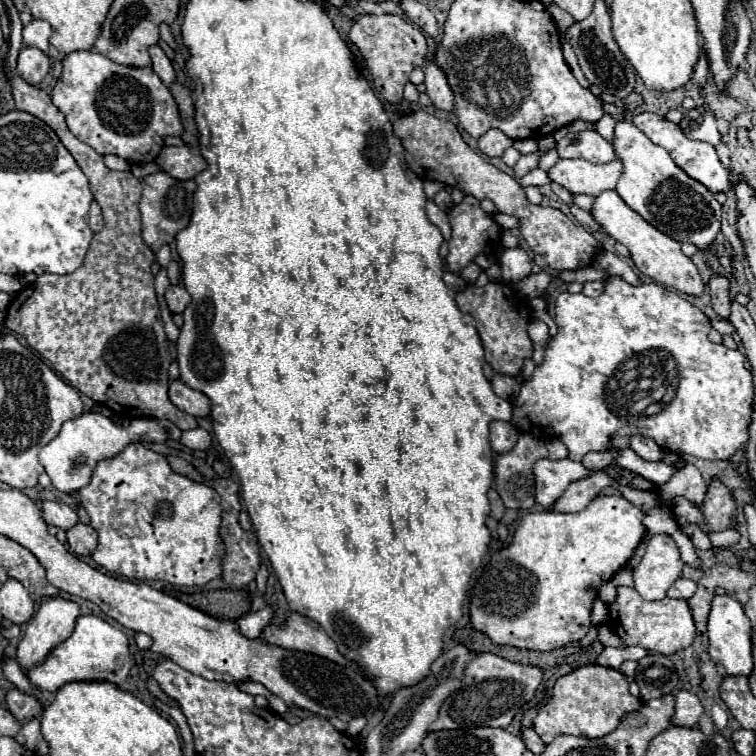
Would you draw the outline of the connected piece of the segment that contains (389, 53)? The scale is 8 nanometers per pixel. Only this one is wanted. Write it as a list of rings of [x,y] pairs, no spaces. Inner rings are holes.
[[[364,15],[352,25],[348,37],[362,51],[366,67],[382,97],[390,103],[402,101],[402,89],[410,81],[410,73],[426,61],[428,45],[422,31],[398,15]]]

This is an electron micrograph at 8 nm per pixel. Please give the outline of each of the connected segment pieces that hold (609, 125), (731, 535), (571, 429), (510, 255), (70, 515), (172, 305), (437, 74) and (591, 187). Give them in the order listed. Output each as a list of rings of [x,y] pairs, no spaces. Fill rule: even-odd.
[[[604,115],[604,117],[596,123],[594,131],[596,131],[596,133],[600,133],[606,141],[612,141],[612,135],[614,135],[614,125],[616,125],[616,119],[614,119],[612,115]]]
[[[728,529],[728,531],[722,531],[722,533],[714,533],[712,531],[712,533],[708,533],[708,537],[710,537],[712,543],[718,543],[718,549],[734,545],[740,539],[740,535],[734,529]]]
[[[610,277],[604,283],[604,293],[596,299],[586,297],[584,293],[560,293],[556,299],[556,315],[554,315],[558,333],[556,337],[550,341],[550,347],[546,349],[544,355],[544,363],[536,367],[532,381],[522,383],[520,395],[514,401],[514,417],[512,423],[514,427],[518,427],[518,431],[526,433],[526,423],[532,425],[532,429],[540,429],[550,433],[552,437],[558,437],[560,441],[566,443],[568,447],[568,455],[574,461],[580,461],[588,451],[604,451],[608,447],[610,437],[614,435],[642,435],[642,437],[650,437],[654,439],[664,451],[670,453],[678,453],[678,455],[692,455],[698,459],[730,459],[738,449],[742,449],[748,441],[748,423],[750,423],[750,415],[752,415],[752,395],[754,395],[754,387],[752,387],[752,373],[746,369],[744,361],[746,357],[740,351],[728,349],[724,345],[714,345],[708,339],[708,331],[710,331],[710,319],[692,303],[688,303],[684,297],[680,297],[674,291],[668,291],[662,285],[656,283],[642,283],[642,285],[630,285],[620,277]]]
[[[522,247],[504,249],[498,257],[498,263],[502,267],[504,281],[508,281],[508,283],[516,283],[516,281],[528,277],[532,271],[532,259],[528,257],[528,253]]]
[[[44,501],[42,505],[42,517],[48,525],[56,525],[60,529],[70,529],[78,523],[76,511],[72,511],[64,503],[54,503],[54,501]]]
[[[170,285],[164,293],[164,299],[172,313],[182,313],[186,309],[186,305],[190,303],[190,295],[182,285]]]
[[[428,61],[424,65],[424,75],[426,75],[426,93],[432,99],[436,109],[444,109],[444,111],[452,111],[454,109],[454,93],[448,85],[448,79],[444,75],[444,71],[438,67],[436,61]]]
[[[558,159],[558,163],[548,171],[548,177],[572,195],[596,197],[606,189],[614,189],[620,173],[622,163],[618,159],[606,165],[594,165],[584,159]]]

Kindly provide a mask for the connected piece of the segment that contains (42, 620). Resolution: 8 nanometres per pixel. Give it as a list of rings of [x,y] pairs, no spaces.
[[[62,597],[46,599],[28,623],[24,637],[18,643],[18,665],[28,671],[30,667],[42,663],[42,659],[46,659],[46,655],[50,655],[50,651],[62,643],[62,639],[70,637],[78,617],[80,609],[74,601],[64,601]]]

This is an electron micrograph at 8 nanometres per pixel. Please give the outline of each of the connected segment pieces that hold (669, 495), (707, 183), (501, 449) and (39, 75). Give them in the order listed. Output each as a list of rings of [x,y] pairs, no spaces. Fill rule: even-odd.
[[[684,465],[668,483],[660,487],[660,501],[666,507],[670,507],[674,499],[680,495],[680,497],[686,497],[690,503],[702,507],[706,489],[708,485],[700,475],[700,471],[694,465]]]
[[[640,113],[640,115],[634,115],[634,117],[632,117],[632,123],[634,123],[652,143],[664,147],[664,149],[670,153],[670,157],[674,159],[674,163],[676,163],[682,171],[686,171],[686,175],[690,175],[692,179],[696,179],[698,183],[702,183],[708,191],[718,193],[718,191],[726,191],[726,189],[730,187],[730,173],[728,173],[728,169],[720,163],[720,159],[718,159],[718,155],[716,155],[716,149],[714,149],[712,145],[702,143],[702,141],[688,139],[688,137],[682,133],[680,125],[670,123],[666,117],[660,117],[660,115],[656,115],[656,113]]]
[[[492,421],[490,423],[490,445],[496,453],[506,453],[514,447],[518,431],[506,421]]]
[[[24,47],[18,55],[18,75],[30,83],[30,85],[38,85],[50,71],[52,67],[52,59],[48,53],[44,53],[38,47]]]

